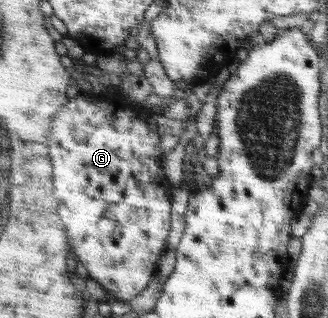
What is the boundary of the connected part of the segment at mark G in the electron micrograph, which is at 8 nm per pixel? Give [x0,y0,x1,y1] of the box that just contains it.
[47,94,173,302]

